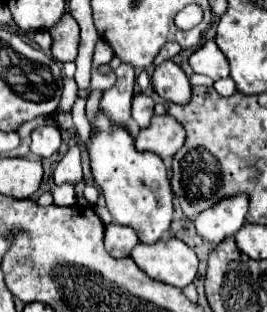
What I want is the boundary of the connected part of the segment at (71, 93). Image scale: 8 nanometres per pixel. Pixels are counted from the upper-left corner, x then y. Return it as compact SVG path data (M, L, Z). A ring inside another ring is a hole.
M65 78L63 84L65 84L65 88L63 88L63 96L61 96L61 102L59 102L55 114L59 114L59 112L69 112L69 110L73 108L75 100L77 100L77 84L75 84L75 80Z

